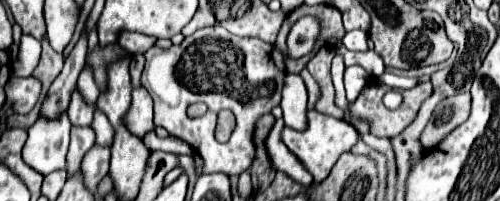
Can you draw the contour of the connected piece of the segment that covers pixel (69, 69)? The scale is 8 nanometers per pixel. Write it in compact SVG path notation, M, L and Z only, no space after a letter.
M83 26L79 40L75 42L69 58L65 60L65 66L61 70L61 74L55 78L55 82L51 84L41 110L39 110L39 118L45 120L57 120L61 118L61 114L69 108L71 102L71 94L75 90L79 72L85 66L85 56L87 56L87 28Z

